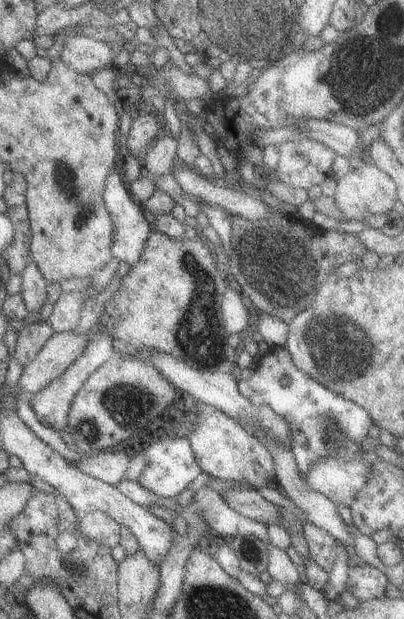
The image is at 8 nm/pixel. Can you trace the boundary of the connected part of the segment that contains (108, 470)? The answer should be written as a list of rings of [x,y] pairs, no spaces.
[[[114,450],[101,451],[91,456],[80,455],[77,462],[71,464],[79,468],[83,474],[102,480],[111,486],[115,486],[123,477],[129,462],[132,460],[130,455],[125,452]]]

